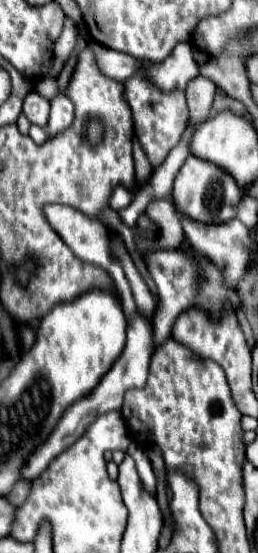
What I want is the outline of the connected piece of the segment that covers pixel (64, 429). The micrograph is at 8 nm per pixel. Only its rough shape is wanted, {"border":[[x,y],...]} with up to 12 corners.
{"border":[[135,312],[125,350],[101,384],[77,400],[29,456],[31,482],[97,416],[121,410],[125,390],[145,386],[153,322]]}

